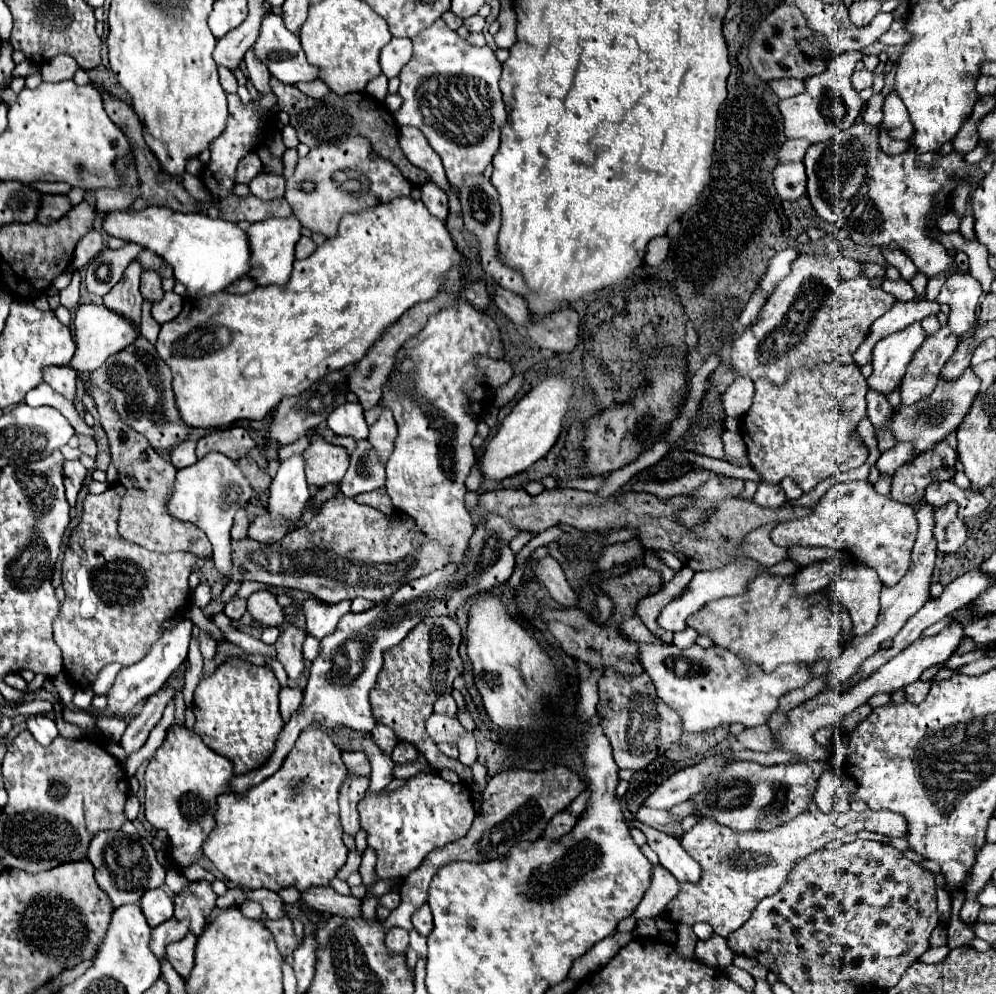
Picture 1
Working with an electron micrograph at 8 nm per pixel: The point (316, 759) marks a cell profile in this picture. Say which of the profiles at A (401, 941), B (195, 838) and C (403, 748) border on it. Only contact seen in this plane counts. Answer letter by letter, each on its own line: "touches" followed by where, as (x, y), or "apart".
A: apart
B: touches (216, 820)
C: apart

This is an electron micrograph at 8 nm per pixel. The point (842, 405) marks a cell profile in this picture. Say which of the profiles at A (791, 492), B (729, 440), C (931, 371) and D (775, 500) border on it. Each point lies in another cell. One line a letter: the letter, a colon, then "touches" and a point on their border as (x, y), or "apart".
A: touches (794, 481)
B: touches (744, 448)
C: apart
D: touches (769, 484)

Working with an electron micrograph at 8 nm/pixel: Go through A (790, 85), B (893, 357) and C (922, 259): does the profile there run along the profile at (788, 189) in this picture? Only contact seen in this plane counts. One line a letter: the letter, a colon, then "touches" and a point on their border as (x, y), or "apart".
A: apart
B: apart
C: touches (806, 176)

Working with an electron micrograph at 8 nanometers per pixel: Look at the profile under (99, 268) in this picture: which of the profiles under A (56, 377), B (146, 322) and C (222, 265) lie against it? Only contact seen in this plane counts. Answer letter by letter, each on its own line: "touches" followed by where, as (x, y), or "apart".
A: apart
B: apart
C: touches (138, 243)

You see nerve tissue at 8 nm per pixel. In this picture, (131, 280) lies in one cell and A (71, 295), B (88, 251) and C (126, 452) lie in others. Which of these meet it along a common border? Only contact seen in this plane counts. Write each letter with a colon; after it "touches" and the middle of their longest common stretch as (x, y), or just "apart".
A: apart
B: apart
C: apart

